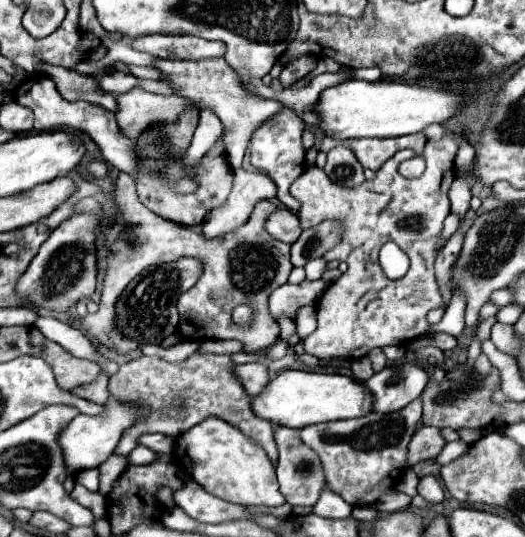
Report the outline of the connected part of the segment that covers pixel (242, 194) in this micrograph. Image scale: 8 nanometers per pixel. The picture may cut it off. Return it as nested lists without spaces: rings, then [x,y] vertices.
[[[237,169],[235,171],[235,183],[229,193],[229,199],[221,205],[209,211],[203,223],[203,235],[205,239],[223,237],[237,227],[241,227],[257,201],[261,199],[275,199],[277,187],[273,187],[273,181],[265,173],[251,173]]]

